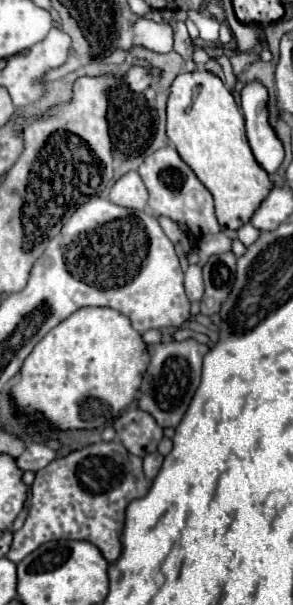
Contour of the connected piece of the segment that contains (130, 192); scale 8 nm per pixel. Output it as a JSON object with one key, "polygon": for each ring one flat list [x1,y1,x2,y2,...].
{"polygon":[[127,172,121,176,109,194,109,200,117,206,133,208,133,210,145,210,147,208,147,188,137,172]]}

